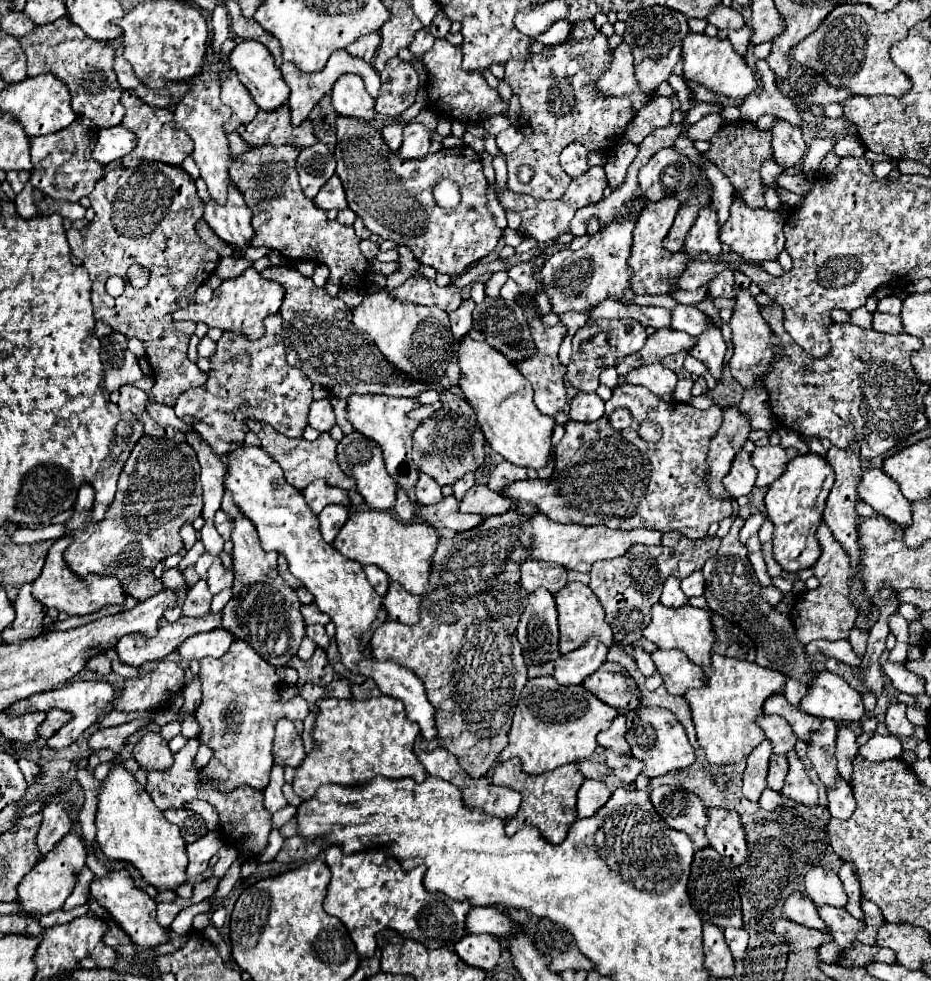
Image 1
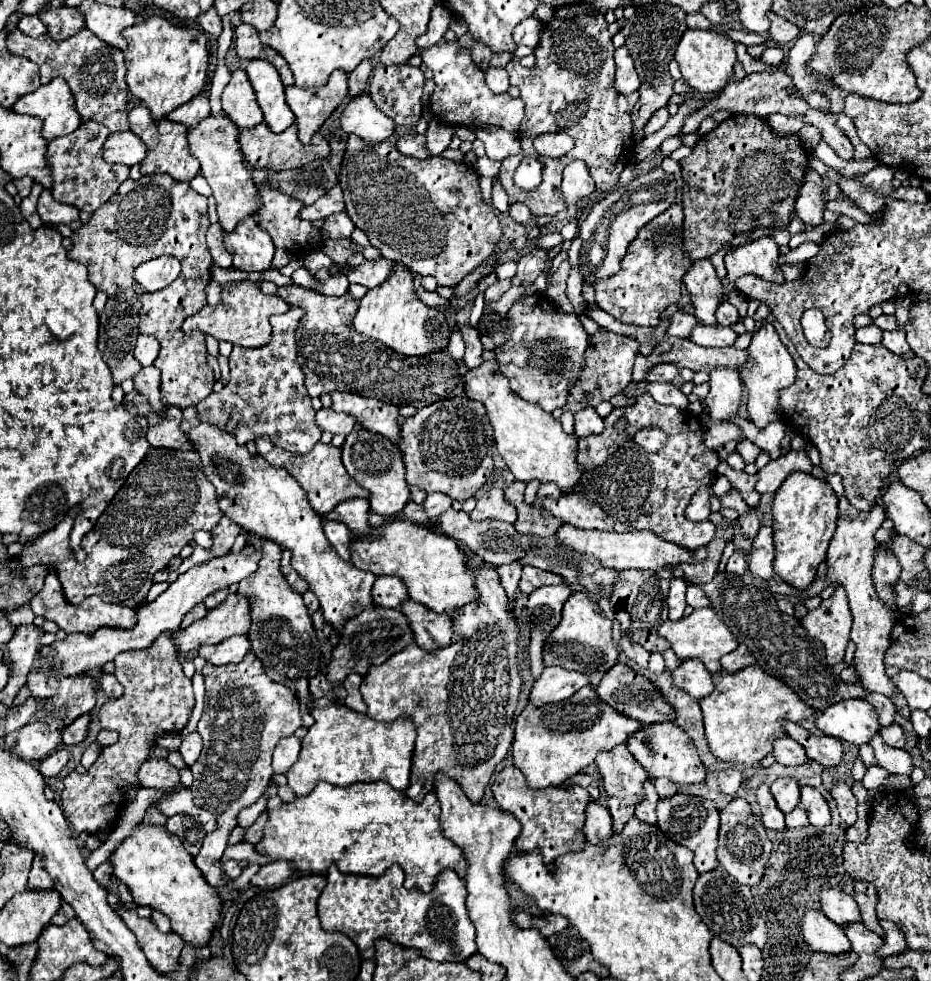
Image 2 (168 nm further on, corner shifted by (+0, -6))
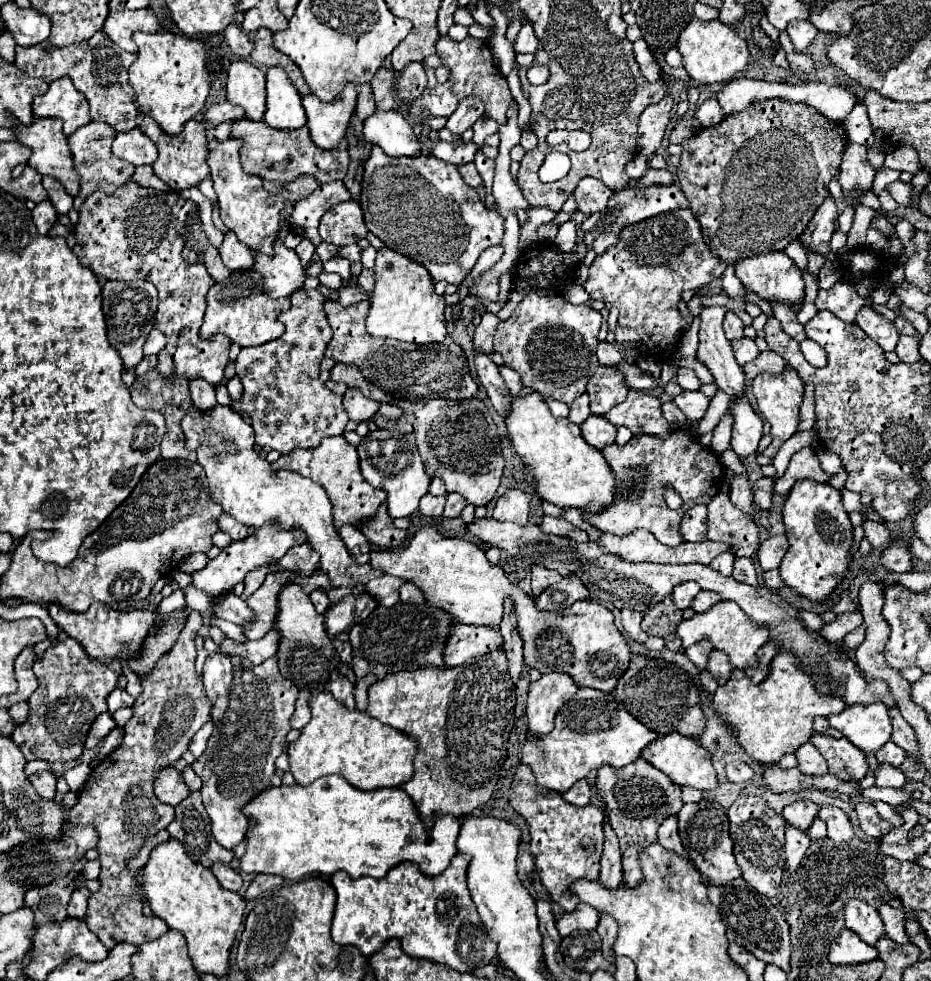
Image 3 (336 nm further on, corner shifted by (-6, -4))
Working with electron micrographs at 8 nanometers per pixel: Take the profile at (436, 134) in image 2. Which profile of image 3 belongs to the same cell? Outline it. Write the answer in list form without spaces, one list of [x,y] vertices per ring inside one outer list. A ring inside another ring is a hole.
[[[471,95],[471,97],[465,97],[465,99],[457,105],[457,109],[453,111],[453,115],[449,117],[447,129],[449,129],[451,133],[461,135],[465,129],[473,127],[473,123],[475,123],[477,119],[481,119],[483,113],[485,113],[485,107],[483,107],[483,101],[481,101],[479,97],[473,97],[473,95]]]

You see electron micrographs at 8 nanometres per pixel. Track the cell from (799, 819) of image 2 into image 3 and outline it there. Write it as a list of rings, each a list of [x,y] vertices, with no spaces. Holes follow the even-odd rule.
[[[815,819],[813,825],[809,827],[807,835],[809,835],[811,839],[823,839],[823,837],[827,837],[827,825],[825,825],[821,819]]]

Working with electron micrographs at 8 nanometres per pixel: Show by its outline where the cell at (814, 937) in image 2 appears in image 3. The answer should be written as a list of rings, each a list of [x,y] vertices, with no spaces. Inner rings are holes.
[[[845,929],[841,935],[831,943],[829,961],[833,965],[859,965],[877,959],[877,949],[865,945],[853,931]]]

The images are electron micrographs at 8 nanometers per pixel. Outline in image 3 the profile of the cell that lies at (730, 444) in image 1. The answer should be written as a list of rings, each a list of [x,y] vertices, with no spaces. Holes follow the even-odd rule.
[[[705,505],[691,507],[681,519],[679,529],[681,529],[683,541],[689,541],[689,543],[707,541],[707,507]]]

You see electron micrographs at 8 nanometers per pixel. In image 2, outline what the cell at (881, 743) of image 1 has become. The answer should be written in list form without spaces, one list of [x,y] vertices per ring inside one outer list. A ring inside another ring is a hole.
[[[869,765],[867,767],[867,773],[863,777],[863,785],[869,789],[869,791],[877,791],[883,787],[883,783],[887,781],[891,773],[887,769],[883,769],[881,765]]]

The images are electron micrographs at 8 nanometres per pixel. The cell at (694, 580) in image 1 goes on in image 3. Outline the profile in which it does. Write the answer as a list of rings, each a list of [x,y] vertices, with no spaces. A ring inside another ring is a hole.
[[[701,591],[701,593],[693,599],[691,609],[693,609],[693,611],[705,611],[705,609],[709,609],[711,605],[715,605],[719,599],[721,599],[721,597],[717,597],[717,593],[713,593],[713,591]]]

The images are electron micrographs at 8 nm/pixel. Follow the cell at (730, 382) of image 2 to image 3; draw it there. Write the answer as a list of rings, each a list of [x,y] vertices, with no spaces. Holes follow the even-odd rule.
[[[739,397],[737,401],[731,401],[731,411],[735,415],[731,447],[743,459],[757,451],[759,441],[763,437],[763,421],[751,409],[747,397]]]

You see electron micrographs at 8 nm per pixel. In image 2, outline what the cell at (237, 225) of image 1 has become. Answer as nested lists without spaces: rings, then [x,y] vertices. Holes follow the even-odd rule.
[[[253,217],[239,221],[235,231],[225,231],[223,243],[233,255],[233,269],[263,271],[271,267],[275,245],[267,231],[257,227]]]

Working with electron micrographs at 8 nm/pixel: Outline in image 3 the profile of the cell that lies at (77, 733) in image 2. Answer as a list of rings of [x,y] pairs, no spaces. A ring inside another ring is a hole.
[[[109,711],[107,713],[101,713],[101,717],[97,717],[97,721],[93,723],[93,729],[89,731],[89,737],[87,737],[85,747],[87,749],[95,749],[113,731],[113,727],[117,727],[113,715]]]

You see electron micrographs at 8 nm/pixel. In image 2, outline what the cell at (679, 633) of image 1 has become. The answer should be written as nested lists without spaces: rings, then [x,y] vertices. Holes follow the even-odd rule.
[[[703,607],[703,609],[695,609],[689,617],[681,617],[679,621],[665,621],[659,629],[657,629],[659,637],[667,639],[671,643],[671,649],[675,651],[675,655],[679,659],[699,659],[703,661],[703,665],[707,667],[709,673],[717,673],[721,671],[721,655],[731,653],[737,647],[735,637],[731,635],[731,631],[727,629],[727,625],[717,617],[717,613],[711,607]]]

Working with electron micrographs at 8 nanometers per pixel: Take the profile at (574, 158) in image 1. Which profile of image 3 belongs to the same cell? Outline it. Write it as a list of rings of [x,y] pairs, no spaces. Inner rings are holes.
[[[585,177],[585,179],[579,181],[573,195],[575,195],[575,201],[577,201],[577,209],[585,215],[591,215],[591,213],[597,213],[597,211],[605,211],[607,201],[613,195],[613,191],[605,183],[597,181],[593,177],[589,177],[589,179]]]

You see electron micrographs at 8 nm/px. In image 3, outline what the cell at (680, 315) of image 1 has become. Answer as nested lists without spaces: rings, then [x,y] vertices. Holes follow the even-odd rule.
[[[743,337],[741,341],[733,341],[731,343],[733,351],[735,351],[735,359],[739,363],[739,367],[745,367],[749,361],[753,361],[761,351],[757,349],[755,341],[749,339],[749,337]]]

